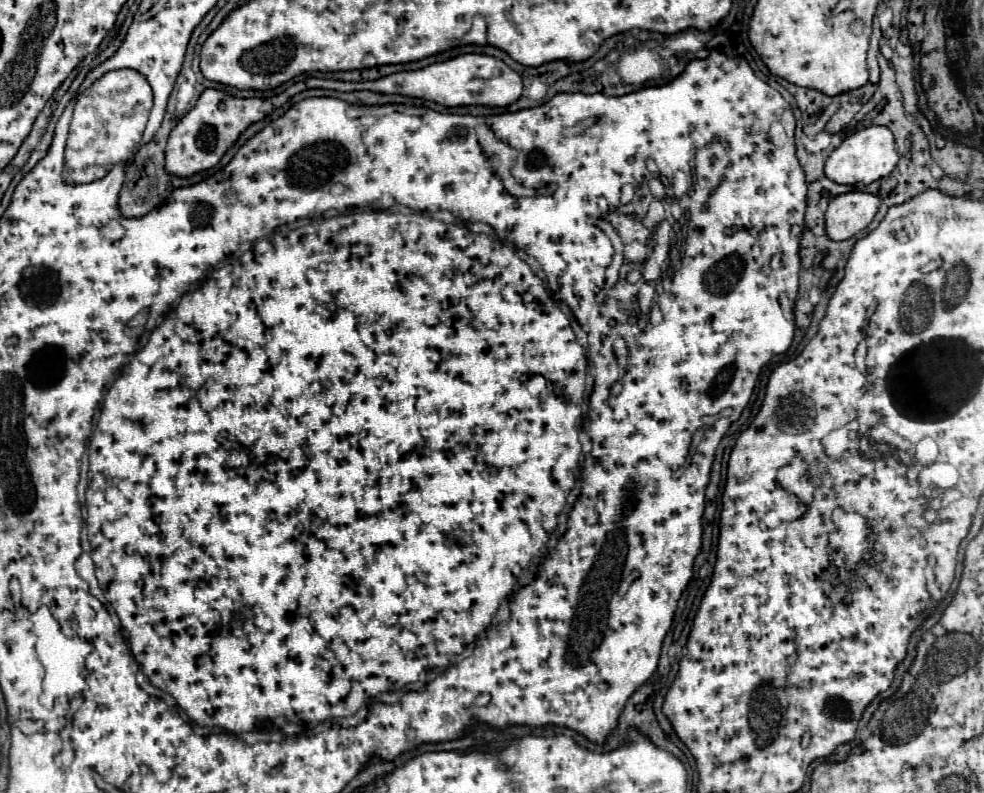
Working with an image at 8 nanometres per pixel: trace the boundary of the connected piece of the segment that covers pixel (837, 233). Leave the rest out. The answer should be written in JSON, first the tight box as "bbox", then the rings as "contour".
{"bbox":[825,192,881,240],"contour":[[[847,192],[829,202],[825,224],[833,240],[847,240],[861,232],[875,218],[881,198],[867,192]]]}

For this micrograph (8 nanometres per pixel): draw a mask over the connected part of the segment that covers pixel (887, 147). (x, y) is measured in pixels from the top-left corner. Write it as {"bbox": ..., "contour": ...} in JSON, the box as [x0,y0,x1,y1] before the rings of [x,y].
{"bbox":[825,126,899,188],"contour":[[[869,126],[847,136],[841,142],[841,146],[831,152],[831,156],[825,162],[825,174],[837,184],[851,184],[855,188],[861,188],[883,176],[889,176],[897,166],[897,162],[899,154],[895,150],[895,140],[891,130],[887,126]]]}

